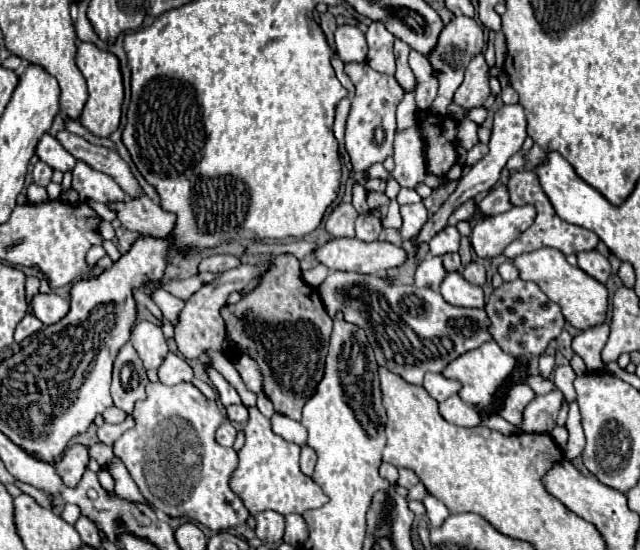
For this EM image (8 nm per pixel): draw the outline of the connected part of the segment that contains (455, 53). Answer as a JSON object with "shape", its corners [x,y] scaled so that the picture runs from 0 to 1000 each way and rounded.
{"shape":[[[711,31],[705,42],[695,45],[695,53],[686,64],[683,85],[670,100],[673,118],[686,129],[686,169],[683,169],[683,176],[680,176],[677,191],[673,191],[677,205],[683,205],[683,209],[695,209],[698,205],[698,195],[708,184],[708,169],[714,165],[714,158],[723,147],[727,122],[733,118],[733,111],[739,104],[755,96],[755,89],[758,89],[758,64],[755,64],[752,45],[742,35],[736,35],[736,31]]]}

